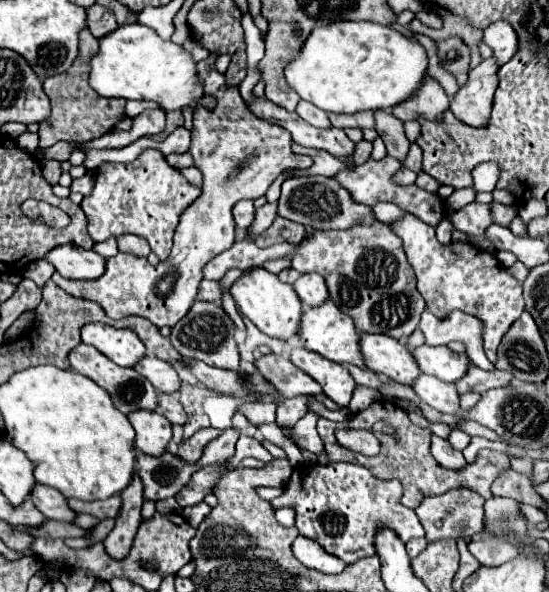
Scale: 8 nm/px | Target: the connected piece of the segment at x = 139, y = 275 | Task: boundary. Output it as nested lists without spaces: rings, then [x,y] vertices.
[[[215,55],[197,63],[197,75],[203,83],[205,97],[215,99],[215,107],[207,109],[197,101],[191,129],[191,157],[195,167],[203,173],[203,187],[197,201],[193,201],[193,205],[189,205],[181,215],[171,255],[157,265],[149,265],[145,257],[117,253],[107,259],[105,273],[97,281],[73,281],[53,273],[53,281],[61,289],[73,297],[97,301],[113,319],[141,315],[157,327],[173,327],[197,297],[197,287],[203,279],[201,269],[235,243],[233,205],[241,199],[257,199],[265,195],[267,187],[283,169],[305,169],[313,165],[311,157],[295,155],[291,151],[293,141],[287,129],[267,121],[257,121],[247,111],[239,87],[227,85],[225,77],[215,71],[213,59]]]

